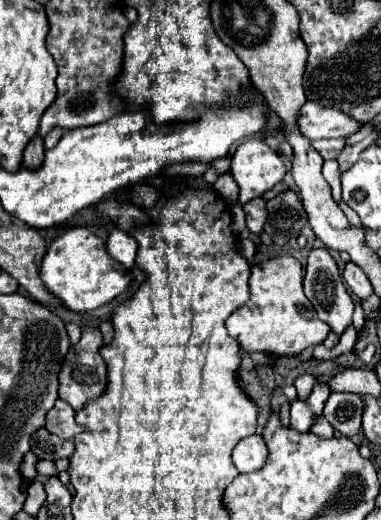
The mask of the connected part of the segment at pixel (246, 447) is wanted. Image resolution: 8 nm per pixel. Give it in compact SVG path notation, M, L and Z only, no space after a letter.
M259 434L247 436L237 442L233 450L233 464L239 470L239 474L249 474L257 472L265 466L267 460L267 444Z

